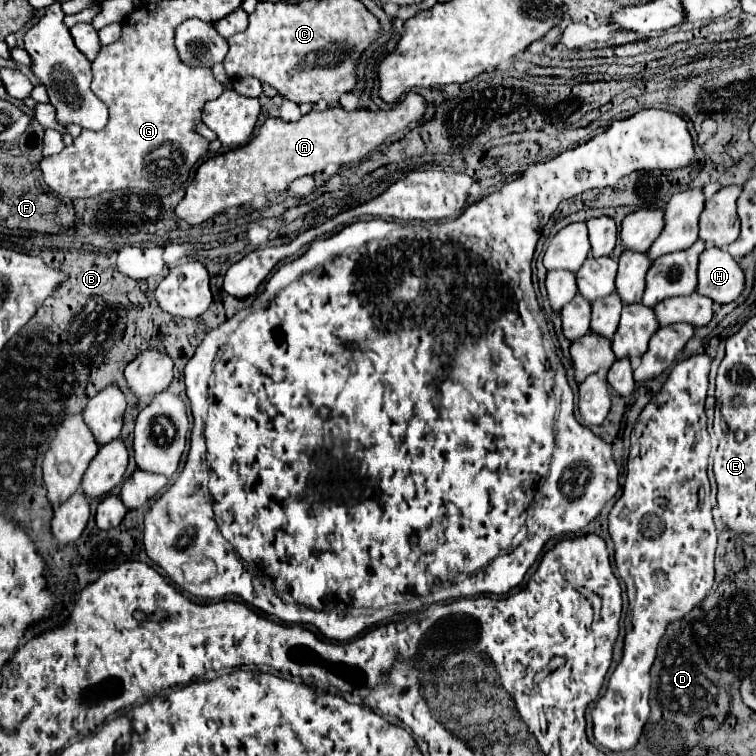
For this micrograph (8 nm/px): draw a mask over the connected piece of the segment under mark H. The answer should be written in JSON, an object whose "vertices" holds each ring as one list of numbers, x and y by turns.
{"vertices":[[708,247,700,255,696,293,710,297,714,303,730,303,744,289,744,273,726,249]]}

